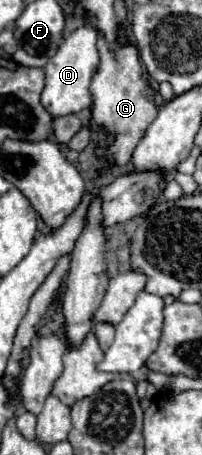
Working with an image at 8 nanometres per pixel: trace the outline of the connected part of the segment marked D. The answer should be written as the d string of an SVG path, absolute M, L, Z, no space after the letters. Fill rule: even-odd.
M82 26L74 30L58 48L58 52L50 58L46 72L46 88L42 92L42 106L52 114L52 118L66 116L66 114L78 114L84 108L90 108L90 80L98 66L98 48L96 48L96 32L88 26Z

